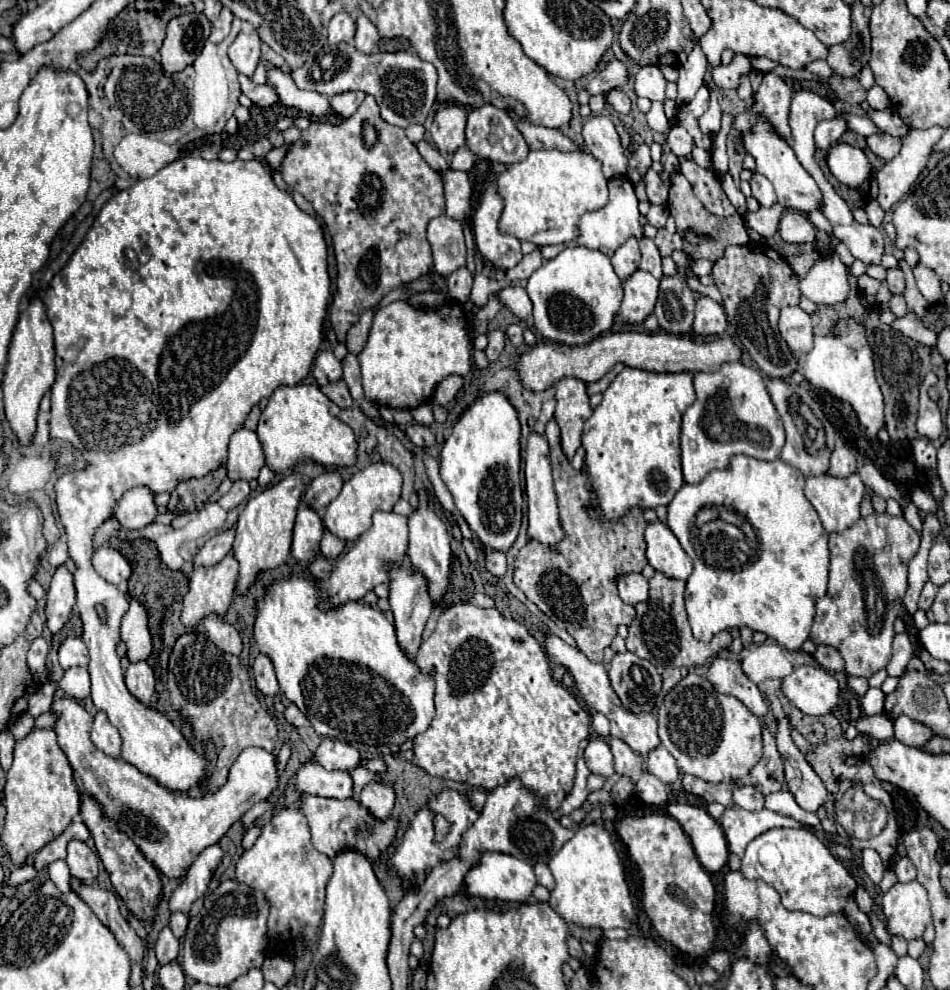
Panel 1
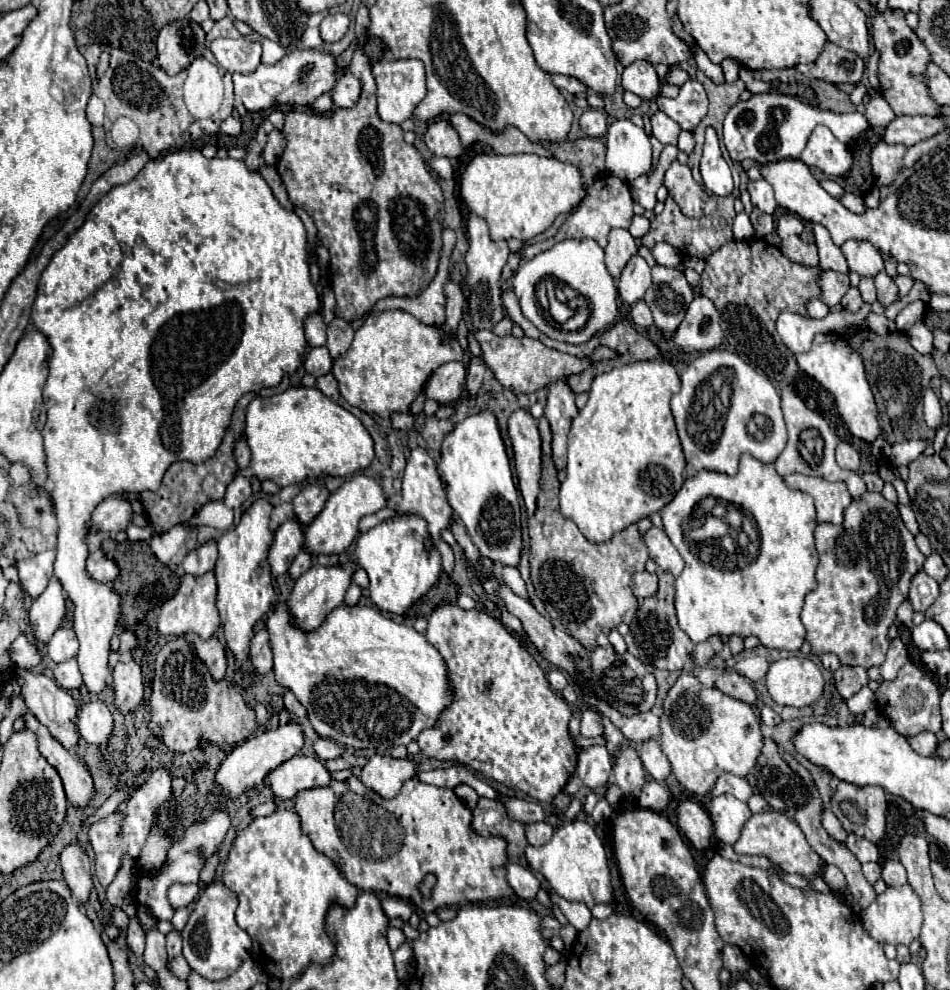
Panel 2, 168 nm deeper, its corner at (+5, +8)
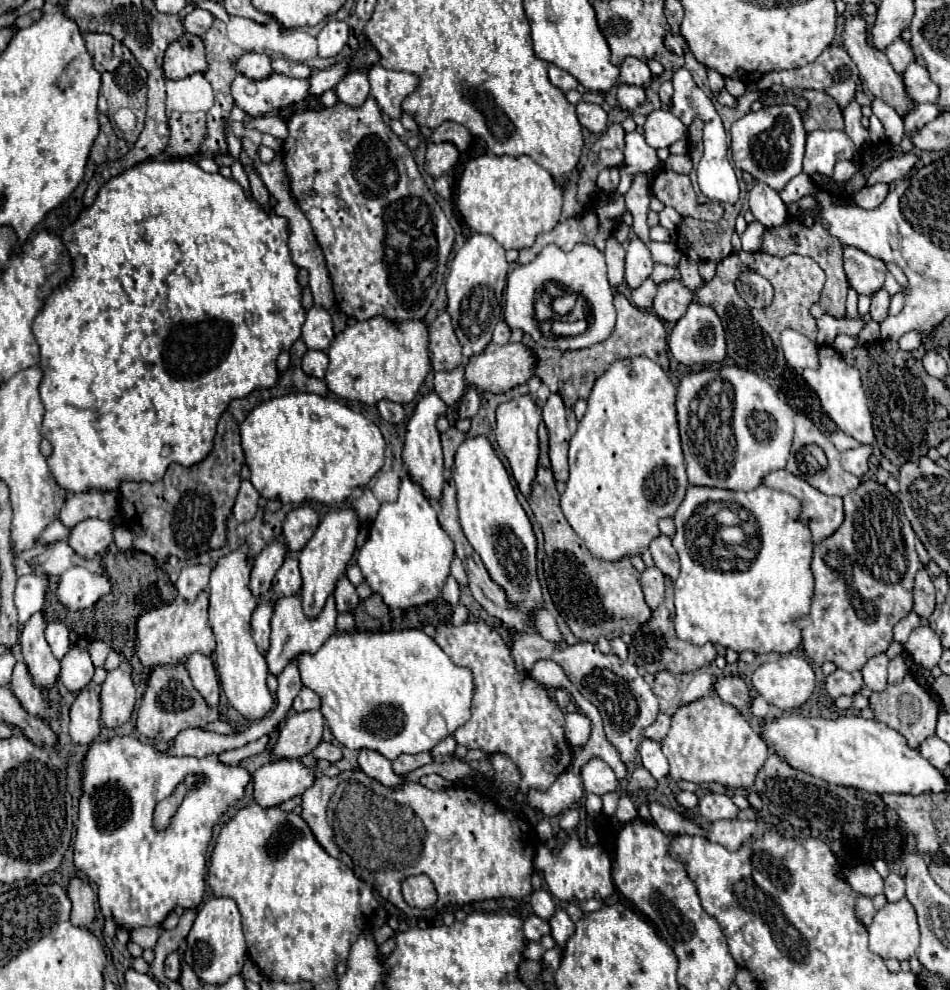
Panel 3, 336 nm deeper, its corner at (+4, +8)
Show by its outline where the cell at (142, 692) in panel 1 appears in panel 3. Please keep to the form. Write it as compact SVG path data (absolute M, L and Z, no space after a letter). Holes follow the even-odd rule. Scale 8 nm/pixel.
M122 661L118 669L110 671L100 691L100 723L106 729L116 729L126 723L136 703L136 689L132 681L132 667Z

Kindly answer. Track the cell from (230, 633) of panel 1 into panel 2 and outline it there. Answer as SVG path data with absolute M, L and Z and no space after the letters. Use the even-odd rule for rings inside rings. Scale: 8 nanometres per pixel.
M189 633L187 639L195 647L201 661L205 661L205 665L209 665L209 671L213 673L213 677L221 679L227 669L227 653L225 653L223 641L217 635L213 635L211 639L201 639L195 633Z

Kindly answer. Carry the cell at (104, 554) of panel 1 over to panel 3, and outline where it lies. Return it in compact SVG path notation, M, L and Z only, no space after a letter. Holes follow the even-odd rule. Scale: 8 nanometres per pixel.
M70 567L58 579L56 599L68 611L80 611L94 607L94 603L110 591L106 575L94 575L84 567Z

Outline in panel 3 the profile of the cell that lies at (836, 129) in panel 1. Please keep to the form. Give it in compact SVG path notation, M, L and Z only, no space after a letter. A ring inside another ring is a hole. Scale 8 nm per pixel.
M814 131L806 139L804 173L832 175L834 163L840 159L852 161L856 153L854 143L844 131Z

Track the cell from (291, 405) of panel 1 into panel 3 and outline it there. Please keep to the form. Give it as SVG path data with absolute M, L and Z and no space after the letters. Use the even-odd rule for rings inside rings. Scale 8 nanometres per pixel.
M314 393L274 397L258 405L240 425L240 437L254 489L264 499L278 499L282 505L324 503L328 507L338 507L354 489L364 487L384 465L384 437L380 429L346 405Z

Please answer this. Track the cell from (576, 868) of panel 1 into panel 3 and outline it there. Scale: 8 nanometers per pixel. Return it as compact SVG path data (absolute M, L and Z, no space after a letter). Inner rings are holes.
M576 835L568 837L568 841L562 847L558 847L552 855L550 855L550 849L546 845L540 845L536 851L534 865L538 871L540 869L544 871L550 893L560 901L572 901L572 897L576 897L580 901L584 901L584 899L606 899L614 891L612 865L610 865L608 853L600 847L582 845L582 841Z

